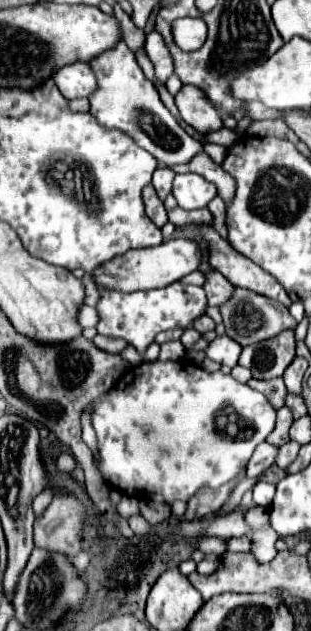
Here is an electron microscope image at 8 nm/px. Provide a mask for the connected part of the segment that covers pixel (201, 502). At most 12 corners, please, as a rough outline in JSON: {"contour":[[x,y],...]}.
{"contour":[[234,484],[202,488],[188,502],[184,518],[204,518],[228,500]]}

